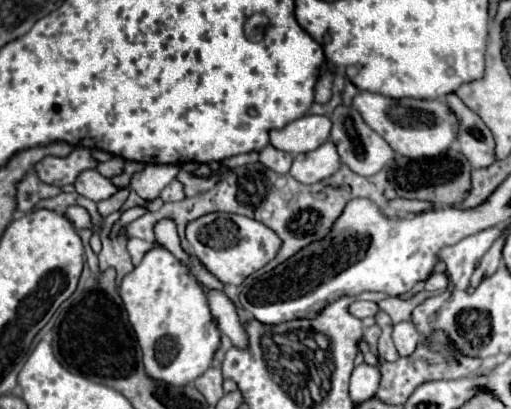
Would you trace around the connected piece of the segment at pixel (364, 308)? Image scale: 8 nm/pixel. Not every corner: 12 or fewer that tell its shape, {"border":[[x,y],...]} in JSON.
{"border":[[355,300],[349,312],[357,318],[375,316],[375,302]]}

